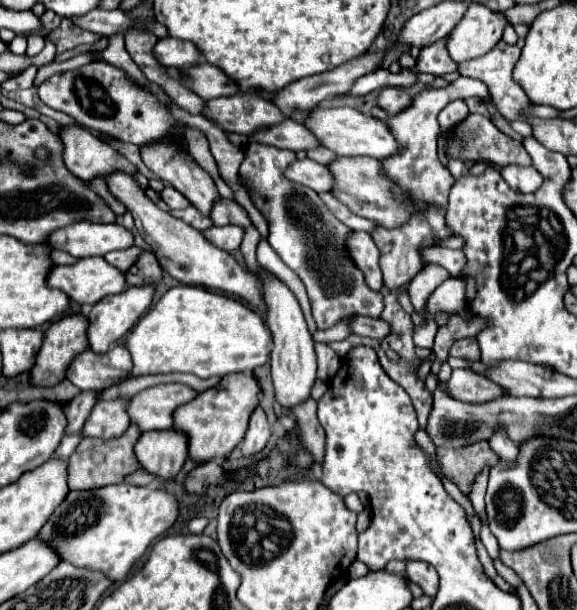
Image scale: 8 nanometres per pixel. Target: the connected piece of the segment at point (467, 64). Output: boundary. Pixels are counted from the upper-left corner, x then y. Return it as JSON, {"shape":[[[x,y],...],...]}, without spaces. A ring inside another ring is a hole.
{"shape":[[[499,41],[487,55],[477,57],[477,59],[469,59],[469,61],[463,61],[463,63],[457,65],[459,75],[475,77],[475,79],[481,79],[483,83],[487,83],[495,107],[497,107],[497,109],[501,111],[501,115],[507,117],[509,121],[517,119],[519,113],[521,113],[525,107],[531,105],[531,101],[527,99],[527,95],[523,95],[521,87],[511,79],[511,75],[513,75],[513,67],[515,67],[519,55],[521,55],[521,49],[519,49],[517,45],[507,45],[505,41]]]}

